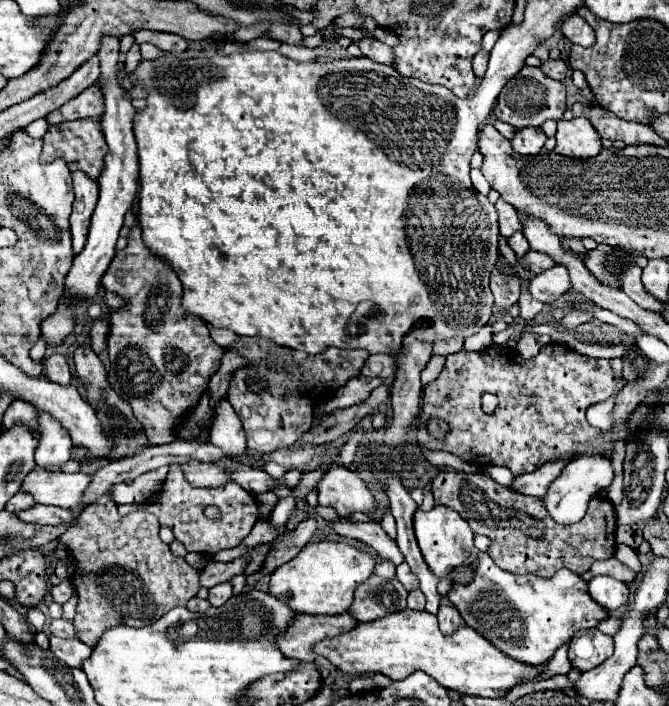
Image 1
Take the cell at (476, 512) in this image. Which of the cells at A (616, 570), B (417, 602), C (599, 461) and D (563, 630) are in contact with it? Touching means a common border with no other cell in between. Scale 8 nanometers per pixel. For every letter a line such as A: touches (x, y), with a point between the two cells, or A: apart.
A: touches (598, 559)
B: apart
C: touches (566, 524)
D: touches (530, 572)

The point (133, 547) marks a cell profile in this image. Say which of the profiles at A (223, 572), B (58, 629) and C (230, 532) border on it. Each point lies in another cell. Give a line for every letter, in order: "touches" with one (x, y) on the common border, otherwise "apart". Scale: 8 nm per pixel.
A: touches (199, 579)
B: touches (75, 628)
C: touches (137, 510)

